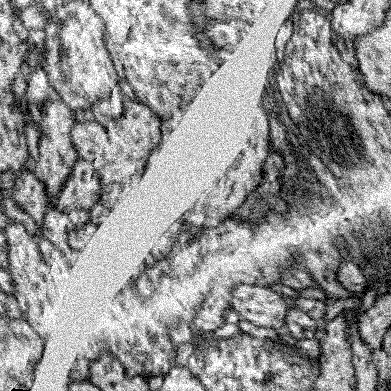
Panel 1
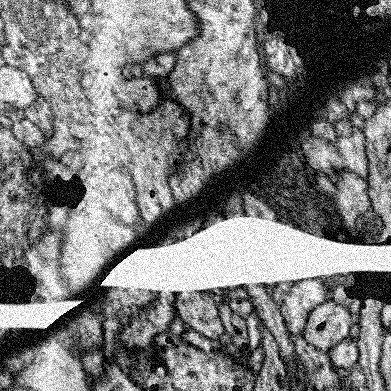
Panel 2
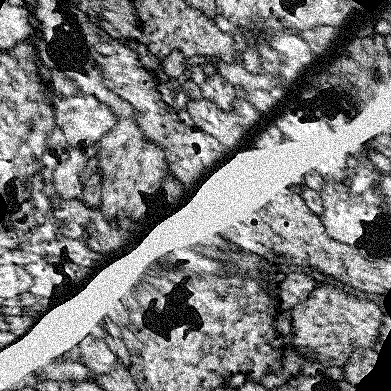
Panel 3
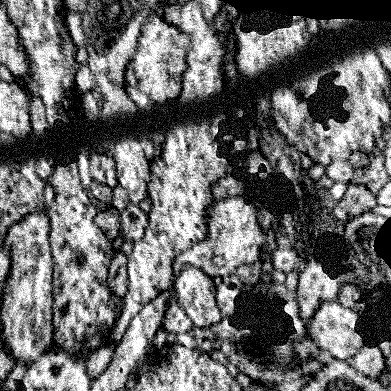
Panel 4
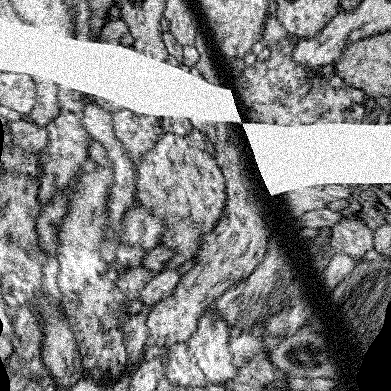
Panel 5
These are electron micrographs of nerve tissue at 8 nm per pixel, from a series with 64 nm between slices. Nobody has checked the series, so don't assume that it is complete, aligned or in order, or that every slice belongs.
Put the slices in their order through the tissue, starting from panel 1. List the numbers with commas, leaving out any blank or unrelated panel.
1, 2, 3, 4, 5

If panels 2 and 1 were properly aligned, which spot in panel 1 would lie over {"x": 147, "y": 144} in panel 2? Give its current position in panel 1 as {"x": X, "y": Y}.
{"x": 124, "y": 150}

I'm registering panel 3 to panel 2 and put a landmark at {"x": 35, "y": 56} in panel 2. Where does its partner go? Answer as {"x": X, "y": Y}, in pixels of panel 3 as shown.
{"x": 377, "y": 75}

